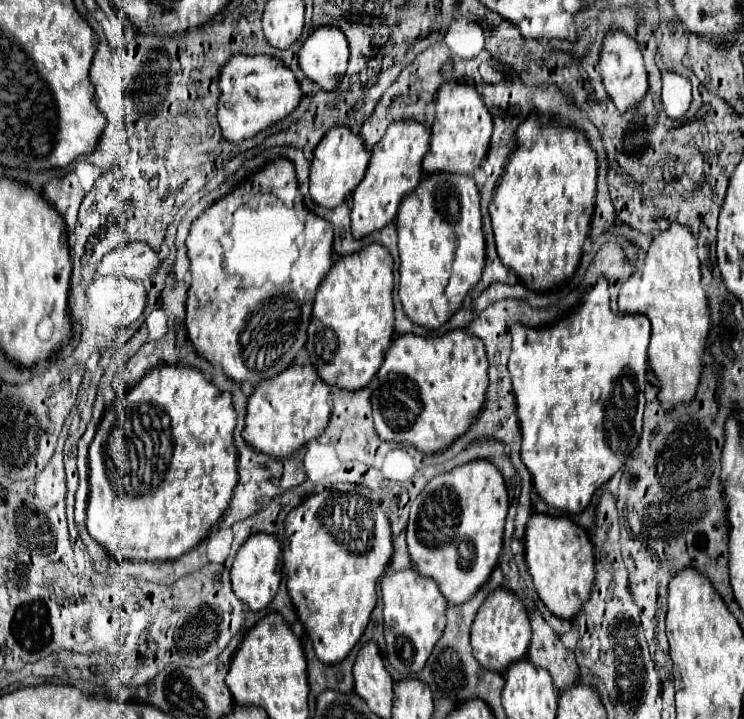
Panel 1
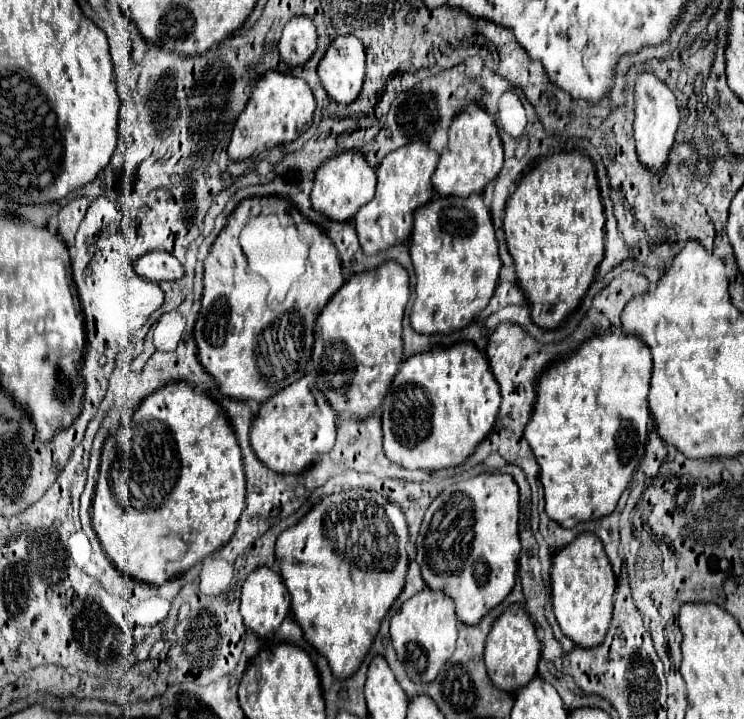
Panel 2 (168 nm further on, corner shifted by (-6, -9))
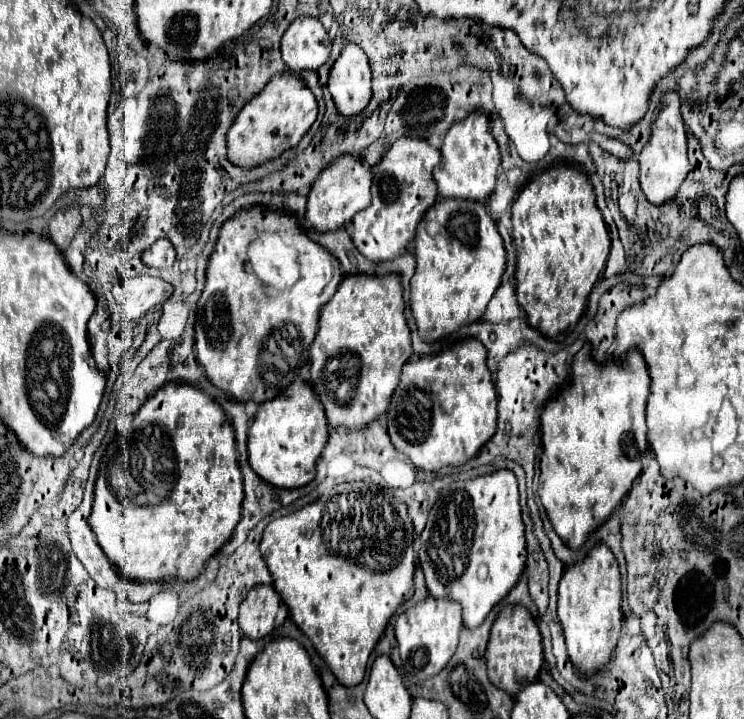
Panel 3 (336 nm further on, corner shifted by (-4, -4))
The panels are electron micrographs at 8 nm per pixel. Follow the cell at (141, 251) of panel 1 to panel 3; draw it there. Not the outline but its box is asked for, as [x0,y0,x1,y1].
[141,239,175,269]

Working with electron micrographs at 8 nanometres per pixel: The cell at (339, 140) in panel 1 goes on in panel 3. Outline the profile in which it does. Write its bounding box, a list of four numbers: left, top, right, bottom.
[305,155,373,233]

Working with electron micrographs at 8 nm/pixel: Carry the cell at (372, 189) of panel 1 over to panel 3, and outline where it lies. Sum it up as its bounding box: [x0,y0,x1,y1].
[353,137,441,263]

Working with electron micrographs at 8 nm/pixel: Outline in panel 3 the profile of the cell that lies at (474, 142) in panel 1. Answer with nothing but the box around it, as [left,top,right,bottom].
[433,111,501,201]

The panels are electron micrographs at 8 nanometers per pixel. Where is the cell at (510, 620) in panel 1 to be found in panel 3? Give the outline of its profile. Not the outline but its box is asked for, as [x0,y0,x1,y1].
[485,605,543,697]

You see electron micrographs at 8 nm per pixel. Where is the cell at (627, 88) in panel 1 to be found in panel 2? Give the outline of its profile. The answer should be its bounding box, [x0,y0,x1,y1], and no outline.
[633,72,679,172]

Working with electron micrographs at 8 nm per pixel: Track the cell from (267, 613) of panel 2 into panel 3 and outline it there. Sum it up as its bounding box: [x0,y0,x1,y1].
[239,587,289,641]

